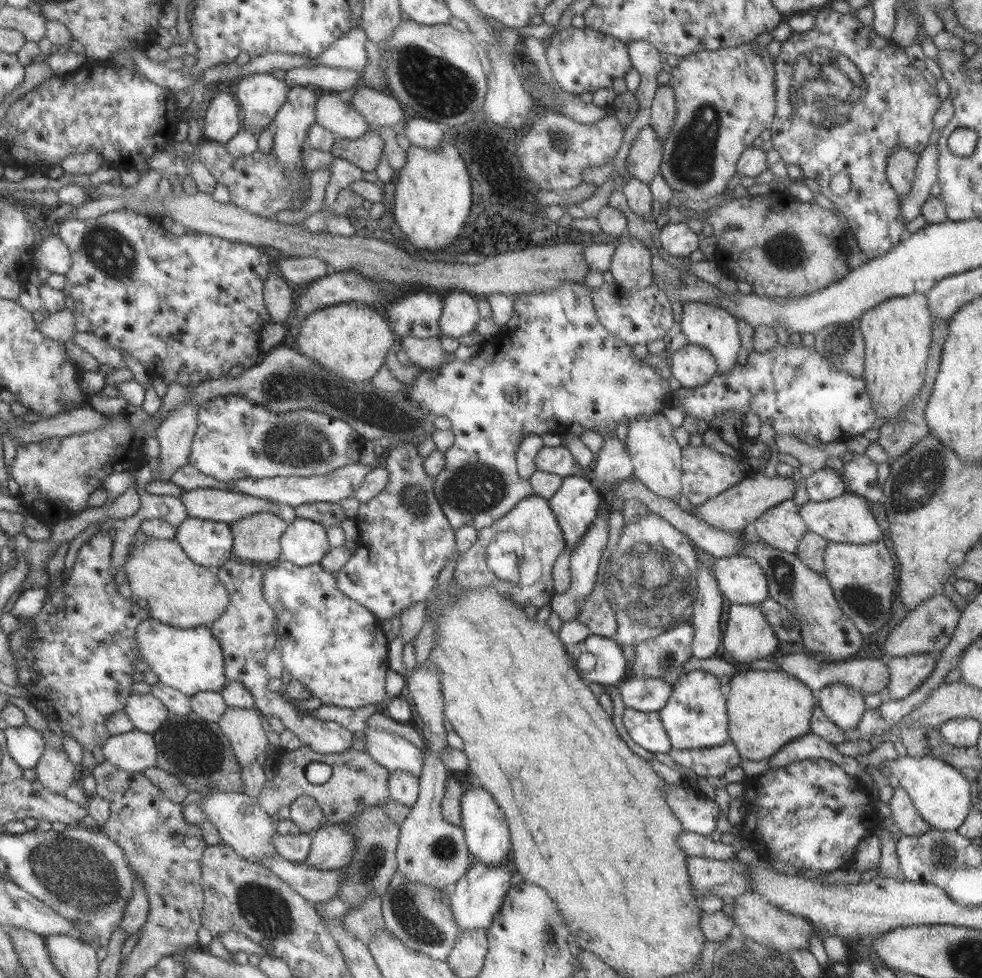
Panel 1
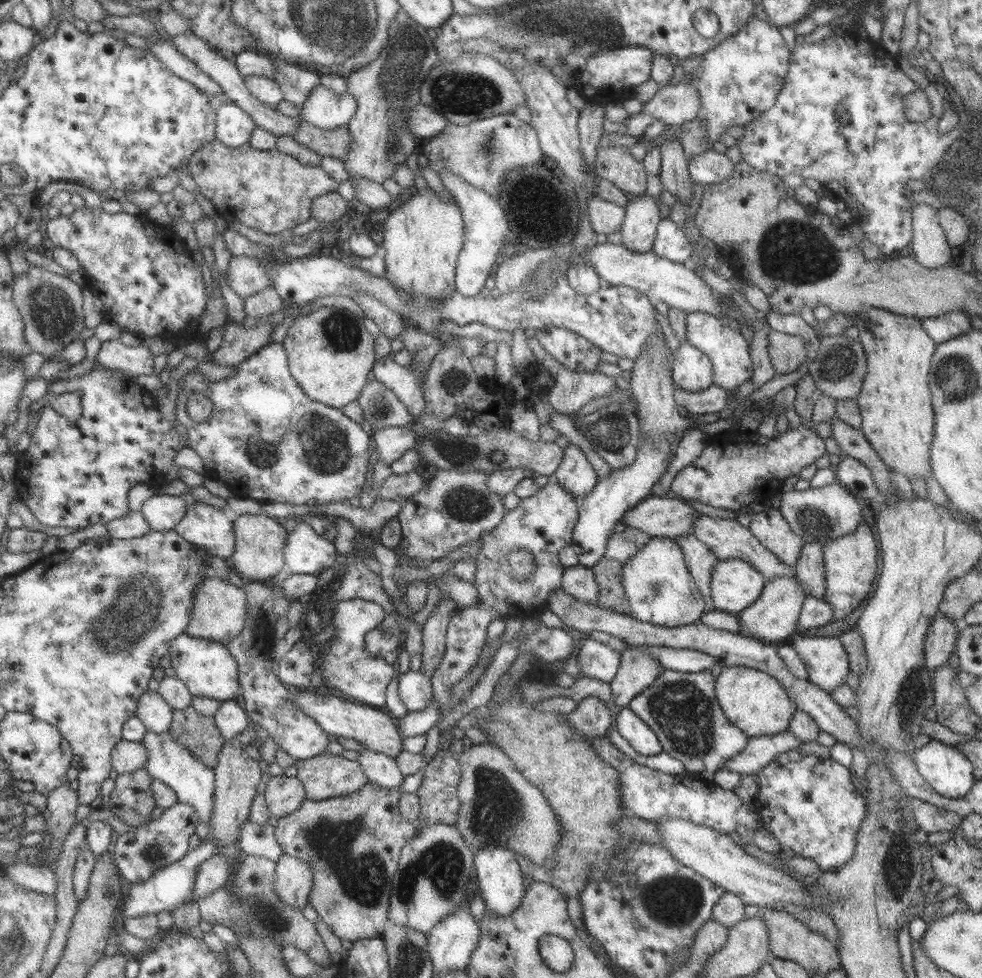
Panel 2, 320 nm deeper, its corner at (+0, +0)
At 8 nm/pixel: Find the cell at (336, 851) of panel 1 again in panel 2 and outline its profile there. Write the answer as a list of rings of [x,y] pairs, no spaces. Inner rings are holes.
[[[281,854],[274,864],[275,880],[272,887],[275,896],[287,906],[302,909],[307,904],[312,883],[309,867],[287,854]]]

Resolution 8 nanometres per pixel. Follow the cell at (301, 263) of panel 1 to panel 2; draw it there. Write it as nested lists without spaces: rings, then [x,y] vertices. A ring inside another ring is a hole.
[[[231,256],[226,272],[227,286],[243,300],[271,286],[267,271],[255,258]]]

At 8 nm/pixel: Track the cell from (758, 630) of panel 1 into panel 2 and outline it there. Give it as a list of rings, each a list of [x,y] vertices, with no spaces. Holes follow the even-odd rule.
[[[793,577],[770,578],[763,585],[759,598],[738,613],[741,632],[761,642],[777,645],[797,631],[796,622],[806,595],[803,586]]]

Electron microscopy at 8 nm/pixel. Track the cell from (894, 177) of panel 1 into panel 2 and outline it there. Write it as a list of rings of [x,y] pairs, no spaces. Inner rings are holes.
[[[924,203],[913,207],[911,252],[914,260],[923,268],[935,269],[950,265],[951,247],[947,245],[944,230],[938,223],[938,210]]]

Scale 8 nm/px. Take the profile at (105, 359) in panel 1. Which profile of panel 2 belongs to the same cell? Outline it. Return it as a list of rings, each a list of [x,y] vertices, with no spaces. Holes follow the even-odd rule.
[[[118,338],[101,342],[92,362],[111,370],[121,370],[135,377],[157,376],[153,370],[153,357],[145,344],[125,346]]]

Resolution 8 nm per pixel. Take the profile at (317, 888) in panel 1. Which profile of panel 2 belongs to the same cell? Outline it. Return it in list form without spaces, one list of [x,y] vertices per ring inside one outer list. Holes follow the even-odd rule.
[[[216,855],[201,862],[197,866],[197,874],[195,874],[192,886],[193,900],[207,896],[213,890],[221,890],[226,884],[226,878],[231,874],[231,870],[233,867],[223,857]]]

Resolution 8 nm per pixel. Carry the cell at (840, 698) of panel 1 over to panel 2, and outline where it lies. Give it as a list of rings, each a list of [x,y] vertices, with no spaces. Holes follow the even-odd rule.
[[[799,631],[790,644],[806,668],[807,680],[828,694],[845,683],[849,671],[848,656],[834,636],[807,636]]]

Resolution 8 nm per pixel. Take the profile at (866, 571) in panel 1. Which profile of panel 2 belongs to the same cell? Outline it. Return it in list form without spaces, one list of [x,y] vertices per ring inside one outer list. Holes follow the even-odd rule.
[[[859,522],[849,534],[829,541],[823,548],[825,592],[822,599],[833,609],[834,621],[847,619],[863,598],[869,597],[874,588],[873,578],[877,574],[877,544],[869,526]]]

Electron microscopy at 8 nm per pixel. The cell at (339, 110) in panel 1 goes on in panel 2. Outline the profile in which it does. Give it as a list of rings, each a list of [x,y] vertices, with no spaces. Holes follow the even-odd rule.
[[[317,85],[307,95],[298,116],[322,129],[345,125],[356,109],[356,100],[347,91],[336,94],[323,85]]]

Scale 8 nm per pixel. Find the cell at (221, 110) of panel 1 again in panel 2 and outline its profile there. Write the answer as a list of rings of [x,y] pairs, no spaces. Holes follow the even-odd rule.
[[[221,99],[215,105],[216,139],[229,148],[248,144],[256,124],[251,117],[229,99]]]

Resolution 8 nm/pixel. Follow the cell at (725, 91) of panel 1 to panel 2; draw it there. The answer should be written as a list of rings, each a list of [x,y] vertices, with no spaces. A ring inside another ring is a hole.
[[[754,12],[733,36],[726,37],[711,51],[702,54],[703,59],[699,61],[697,69],[691,73],[690,84],[695,85],[701,99],[701,108],[695,119],[703,118],[699,120],[701,125],[707,122],[709,137],[707,148],[711,148],[713,142],[718,141],[719,135],[726,132],[727,126],[732,124],[743,126],[775,102],[775,95],[779,92],[788,69],[789,55],[789,48],[783,41],[779,28],[769,21],[759,20]]]

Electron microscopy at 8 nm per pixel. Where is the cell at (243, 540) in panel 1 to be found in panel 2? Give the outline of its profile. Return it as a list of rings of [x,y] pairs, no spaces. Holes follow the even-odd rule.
[[[244,513],[233,517],[234,551],[231,555],[235,572],[244,581],[267,582],[279,571],[286,569],[284,548],[288,531],[282,522],[277,522],[265,514]]]

